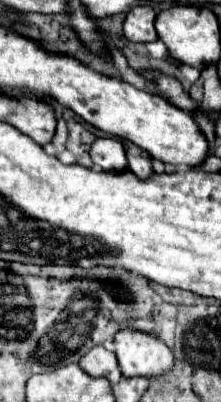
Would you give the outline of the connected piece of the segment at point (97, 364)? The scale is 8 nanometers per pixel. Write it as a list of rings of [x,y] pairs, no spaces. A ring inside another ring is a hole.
[[[94,346],[88,354],[84,354],[80,358],[80,368],[84,372],[88,372],[90,376],[104,376],[112,384],[118,384],[118,380],[122,378],[120,370],[118,370],[116,354],[106,350],[104,346]]]

